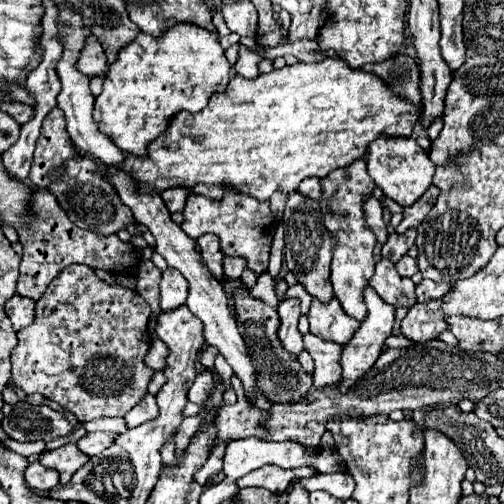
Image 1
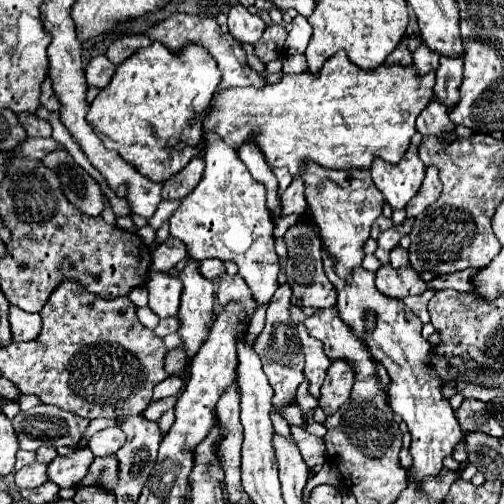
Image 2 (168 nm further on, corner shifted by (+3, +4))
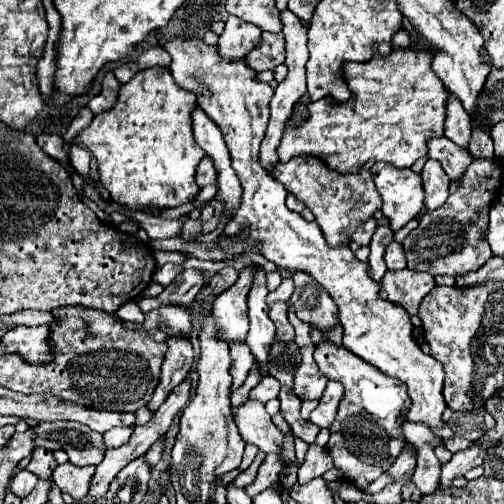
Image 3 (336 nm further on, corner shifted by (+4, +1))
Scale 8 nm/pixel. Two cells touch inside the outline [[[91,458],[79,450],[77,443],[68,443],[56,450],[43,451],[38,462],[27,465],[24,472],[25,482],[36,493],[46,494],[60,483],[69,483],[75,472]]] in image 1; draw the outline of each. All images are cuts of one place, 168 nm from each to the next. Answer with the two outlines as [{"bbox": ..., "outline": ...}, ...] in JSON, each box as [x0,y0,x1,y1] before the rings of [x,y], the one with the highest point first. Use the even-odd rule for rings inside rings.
[{"bbox":[38,443,91,485],"outline":[[[68,443],[56,450],[43,451],[38,462],[46,468],[59,472],[59,481],[64,485],[69,483],[75,472],[87,464],[91,458],[79,450],[77,443]]]},{"bbox":[24,462,60,494],"outline":[[[39,462],[28,464],[24,472],[24,477],[27,486],[38,494],[46,494],[48,490],[60,484],[59,472],[51,468],[46,468]]]}]

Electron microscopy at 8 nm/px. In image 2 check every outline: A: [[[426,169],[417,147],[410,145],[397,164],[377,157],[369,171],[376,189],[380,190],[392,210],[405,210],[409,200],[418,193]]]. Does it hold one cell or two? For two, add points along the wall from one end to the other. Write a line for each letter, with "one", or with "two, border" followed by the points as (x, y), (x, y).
A: one

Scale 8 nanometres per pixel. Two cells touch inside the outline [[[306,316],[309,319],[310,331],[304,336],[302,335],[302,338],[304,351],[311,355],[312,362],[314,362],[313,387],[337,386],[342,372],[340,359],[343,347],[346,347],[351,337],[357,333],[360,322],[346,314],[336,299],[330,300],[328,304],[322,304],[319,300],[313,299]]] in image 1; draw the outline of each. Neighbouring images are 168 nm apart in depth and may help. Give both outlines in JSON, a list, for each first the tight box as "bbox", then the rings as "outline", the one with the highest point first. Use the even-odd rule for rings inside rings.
[{"bbox":[306,299,360,347],"outline":[[[313,299],[306,316],[311,334],[315,334],[319,339],[340,344],[341,347],[346,347],[360,327],[360,322],[346,314],[336,299],[330,300],[328,304]]]},{"bbox":[304,331,343,388],"outline":[[[309,331],[304,336],[304,351],[311,355],[314,362],[313,387],[325,388],[327,386],[337,386],[341,376],[341,353],[343,347],[335,342],[328,342]]]}]

